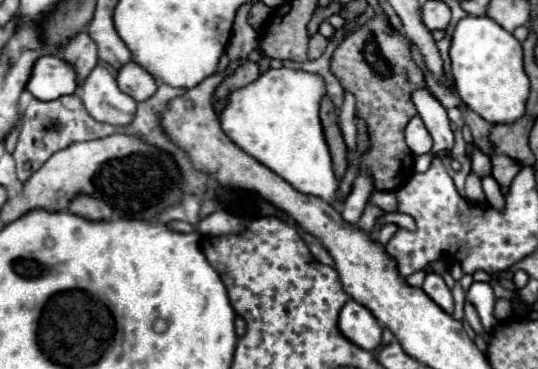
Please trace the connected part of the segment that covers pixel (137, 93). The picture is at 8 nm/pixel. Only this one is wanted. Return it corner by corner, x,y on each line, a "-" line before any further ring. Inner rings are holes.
127,63
125,67
119,69
117,85
123,93
133,97
135,101
145,101
157,91
157,81
153,79
153,75
149,75
137,63

